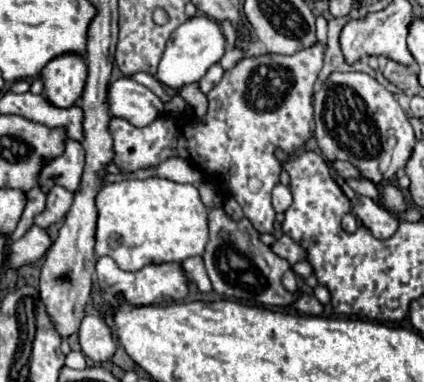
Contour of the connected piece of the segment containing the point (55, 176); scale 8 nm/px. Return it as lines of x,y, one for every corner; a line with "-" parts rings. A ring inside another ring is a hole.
68,139
66,151
44,165
40,171
40,189
48,191
52,185
62,185
68,191
76,191
84,169
84,147
78,141

